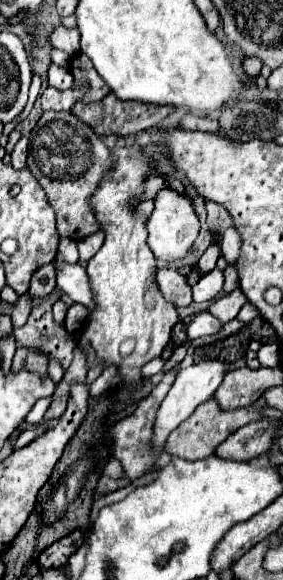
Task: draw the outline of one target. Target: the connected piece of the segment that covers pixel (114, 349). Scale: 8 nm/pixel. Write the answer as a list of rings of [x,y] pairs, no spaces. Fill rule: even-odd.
[[[120,138],[112,148],[112,170],[100,180],[88,200],[106,238],[86,266],[98,308],[92,312],[92,318],[88,318],[84,332],[78,334],[78,348],[88,356],[90,366],[100,360],[104,360],[106,366],[116,364],[126,386],[142,382],[140,368],[162,354],[170,340],[172,326],[180,320],[176,306],[164,300],[156,284],[156,258],[146,244],[148,218],[136,214],[136,200],[144,194],[144,182],[156,174],[154,158],[146,154],[134,138]],[[84,342],[90,350],[84,350]],[[126,342],[134,342],[134,348],[124,350],[122,346]]]

